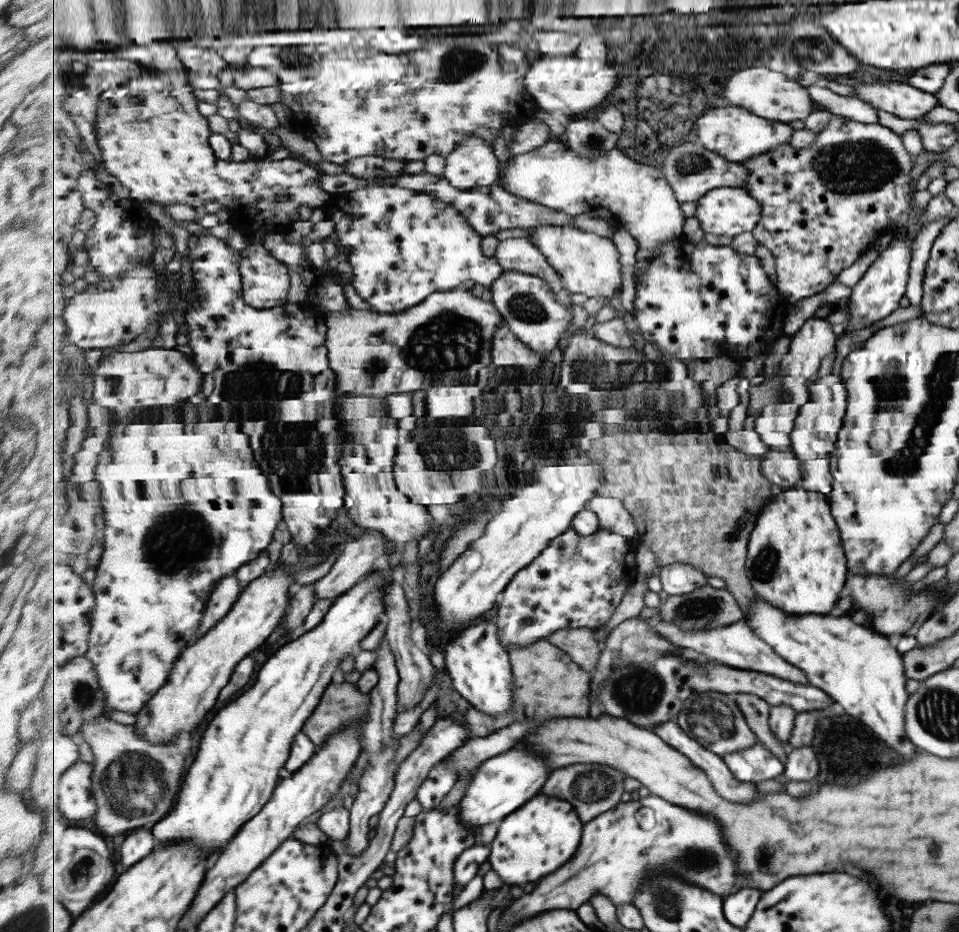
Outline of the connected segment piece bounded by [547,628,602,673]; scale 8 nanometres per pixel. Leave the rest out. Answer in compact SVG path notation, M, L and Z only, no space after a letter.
M563 628L555 634L551 634L547 640L567 651L573 661L593 673L598 666L602 652L601 644L595 637L595 631L596 629L590 628Z

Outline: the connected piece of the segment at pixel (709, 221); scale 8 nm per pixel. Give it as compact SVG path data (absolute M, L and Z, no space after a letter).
M721 187L698 200L696 217L707 234L737 237L753 233L762 217L762 206L746 188Z

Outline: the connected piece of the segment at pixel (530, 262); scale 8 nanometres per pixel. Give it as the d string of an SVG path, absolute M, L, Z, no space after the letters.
M509 238L503 240L494 255L505 271L517 270L526 274L538 275L551 283L557 293L559 302L571 307L573 302L569 298L569 288L561 284L561 278L551 267L545 254L527 238Z

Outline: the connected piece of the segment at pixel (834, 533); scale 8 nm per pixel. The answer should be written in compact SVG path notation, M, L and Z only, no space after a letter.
M802 486L783 490L783 494L775 496L775 502L765 508L767 514L759 514L758 526L751 533L749 544L749 560L746 562L747 574L751 579L756 594L769 602L771 606L783 610L791 616L805 614L829 614L839 600L839 592L845 582L845 556L841 550L838 530L830 514L827 496L801 490Z

